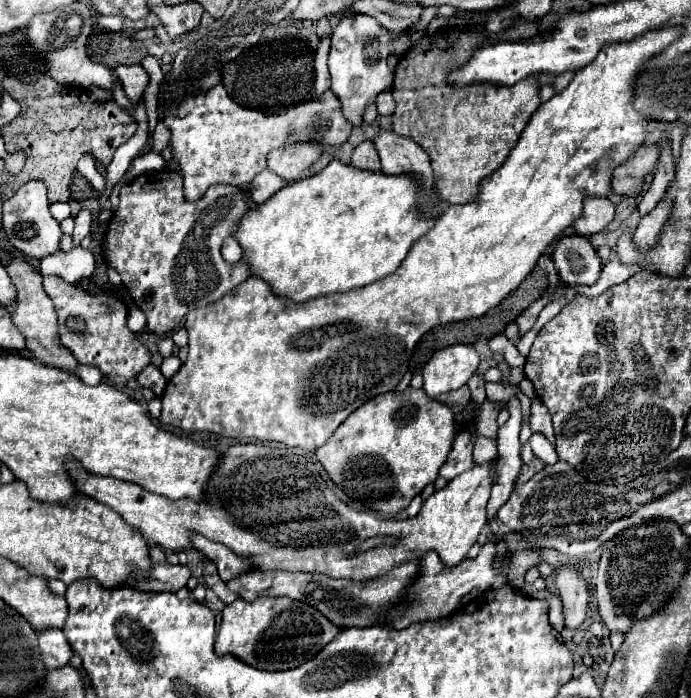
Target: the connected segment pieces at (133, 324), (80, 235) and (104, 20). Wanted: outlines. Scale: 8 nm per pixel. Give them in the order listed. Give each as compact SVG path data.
M130 307L130 313L128 313L128 327L130 327L130 331L140 333L144 329L144 325L146 325L144 313L138 307Z
M80 211L76 215L76 229L74 229L74 245L80 245L80 241L90 233L92 225L92 213L90 211Z
M100 17L100 25L110 29L110 31L122 31L124 29L124 17Z

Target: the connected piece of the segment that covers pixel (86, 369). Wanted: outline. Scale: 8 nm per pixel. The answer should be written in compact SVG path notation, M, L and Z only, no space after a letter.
M78 365L74 373L76 373L84 383L88 383L88 385L96 385L96 383L102 381L102 373L100 373L100 369L94 367L94 365Z

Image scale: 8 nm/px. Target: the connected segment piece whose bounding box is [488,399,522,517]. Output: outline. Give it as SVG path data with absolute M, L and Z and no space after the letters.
M512 399L508 401L510 419L498 429L498 479L492 487L492 497L488 501L488 515L494 517L498 507L506 501L506 497L512 495L516 487L516 475L522 469L520 459L520 427L522 427L522 413L520 413L520 401Z

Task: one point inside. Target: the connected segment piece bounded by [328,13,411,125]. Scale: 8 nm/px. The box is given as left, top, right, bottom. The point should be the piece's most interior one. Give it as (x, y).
(360, 45)

